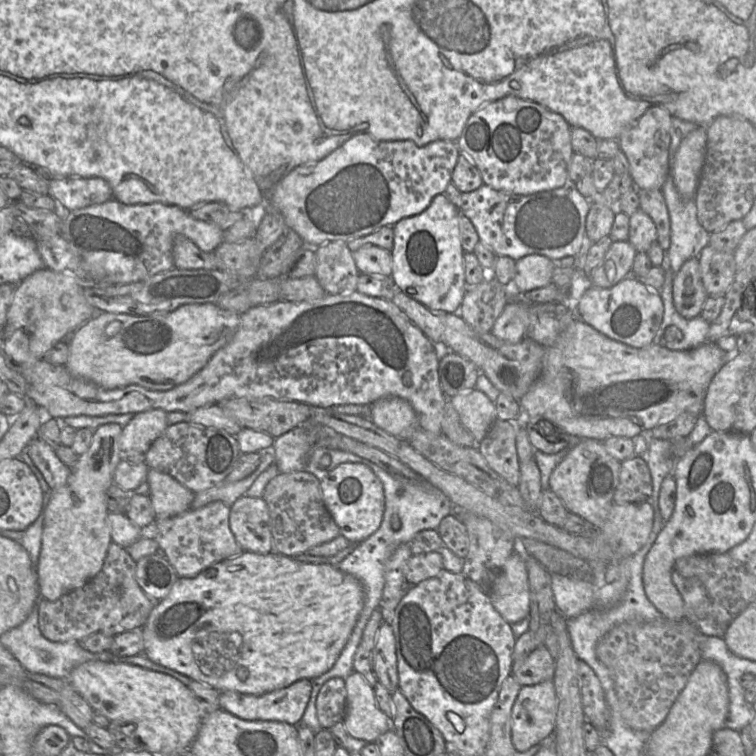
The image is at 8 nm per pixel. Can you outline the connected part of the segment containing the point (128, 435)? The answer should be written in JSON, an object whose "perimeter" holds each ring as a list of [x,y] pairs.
{"perimeter":[[[154,409],[135,414],[120,435],[121,459],[122,452],[137,451],[145,454],[167,427],[167,412],[164,410]]]}

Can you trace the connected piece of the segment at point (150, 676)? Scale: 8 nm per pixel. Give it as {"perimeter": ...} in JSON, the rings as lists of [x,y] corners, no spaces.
{"perimeter":[[[88,661],[74,668],[68,681],[95,713],[104,715],[110,721],[133,724],[135,737],[140,744],[138,750],[146,750],[153,755],[169,755],[174,750],[189,748],[195,740],[203,720],[197,701],[187,685],[171,675],[138,665]]]}

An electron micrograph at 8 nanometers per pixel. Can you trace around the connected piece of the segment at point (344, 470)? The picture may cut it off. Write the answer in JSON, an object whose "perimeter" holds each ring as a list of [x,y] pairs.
{"perimeter":[[[346,462],[332,469],[320,482],[325,507],[340,530],[340,534],[358,544],[366,540],[381,525],[385,497],[381,480],[362,463]]]}

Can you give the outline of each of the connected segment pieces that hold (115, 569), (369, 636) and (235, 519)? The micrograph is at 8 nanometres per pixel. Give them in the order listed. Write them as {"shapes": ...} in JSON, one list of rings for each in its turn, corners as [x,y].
{"shapes":[[[[112,543],[101,571],[84,586],[55,601],[38,601],[38,622],[42,635],[52,642],[81,642],[94,633],[116,636],[145,625],[156,602],[148,597],[136,581],[136,562],[125,548]]],[[[377,608],[372,612],[364,629],[353,661],[353,669],[360,673],[366,682],[373,688],[377,683],[377,678],[373,671],[373,650],[382,623],[382,613],[380,608]]],[[[242,496],[230,508],[229,526],[243,551],[273,552],[271,517],[263,498]]]]}

